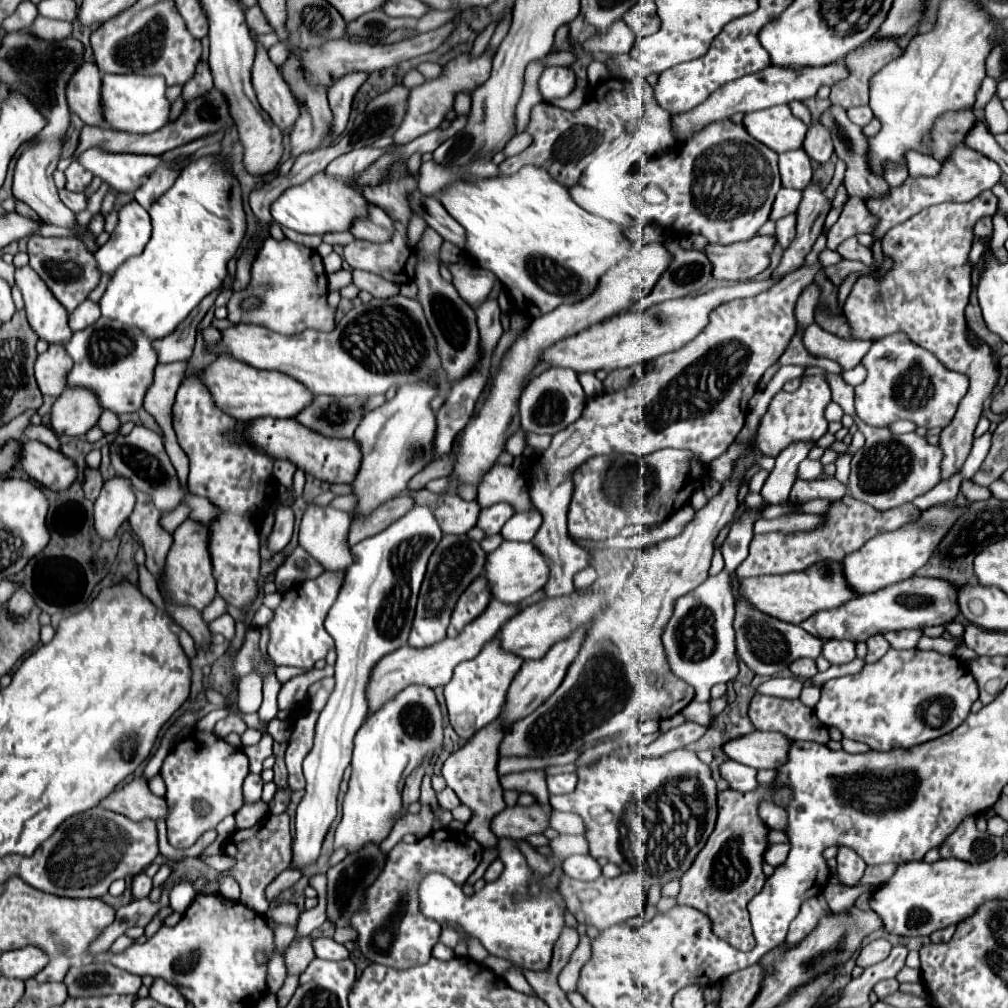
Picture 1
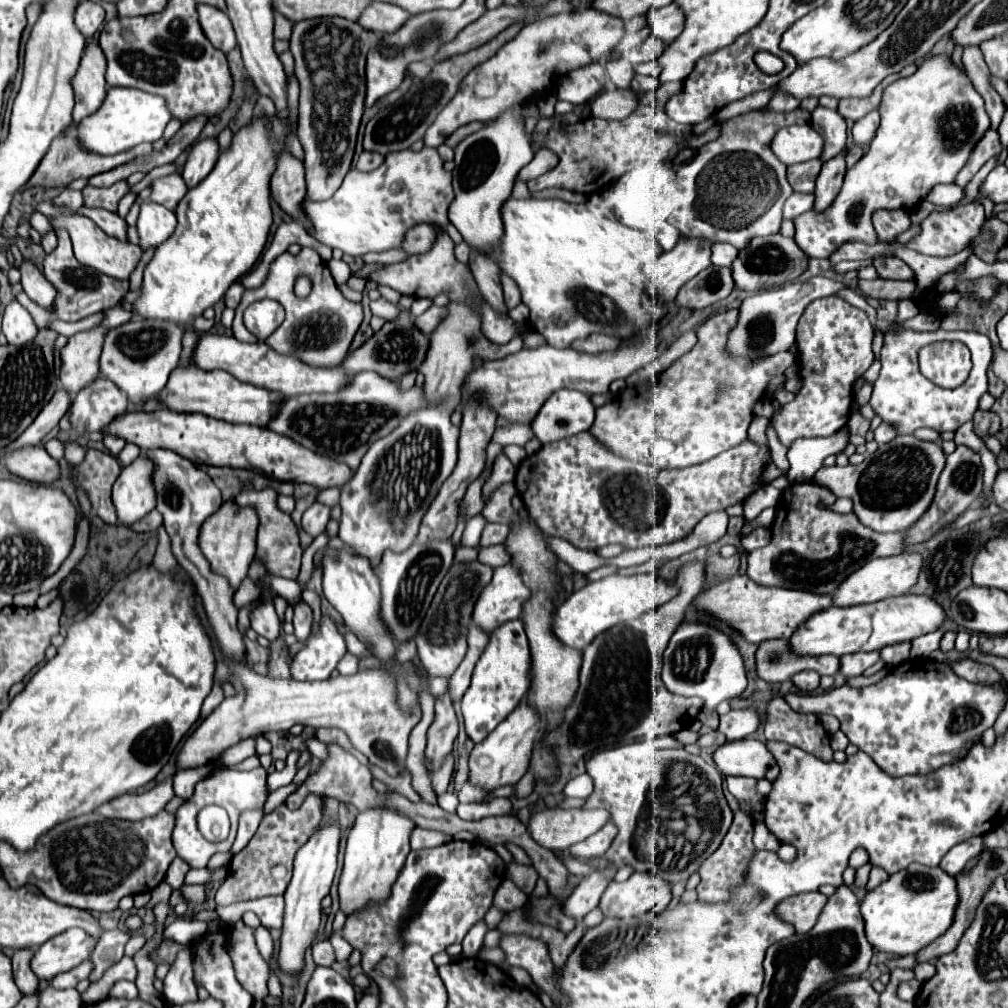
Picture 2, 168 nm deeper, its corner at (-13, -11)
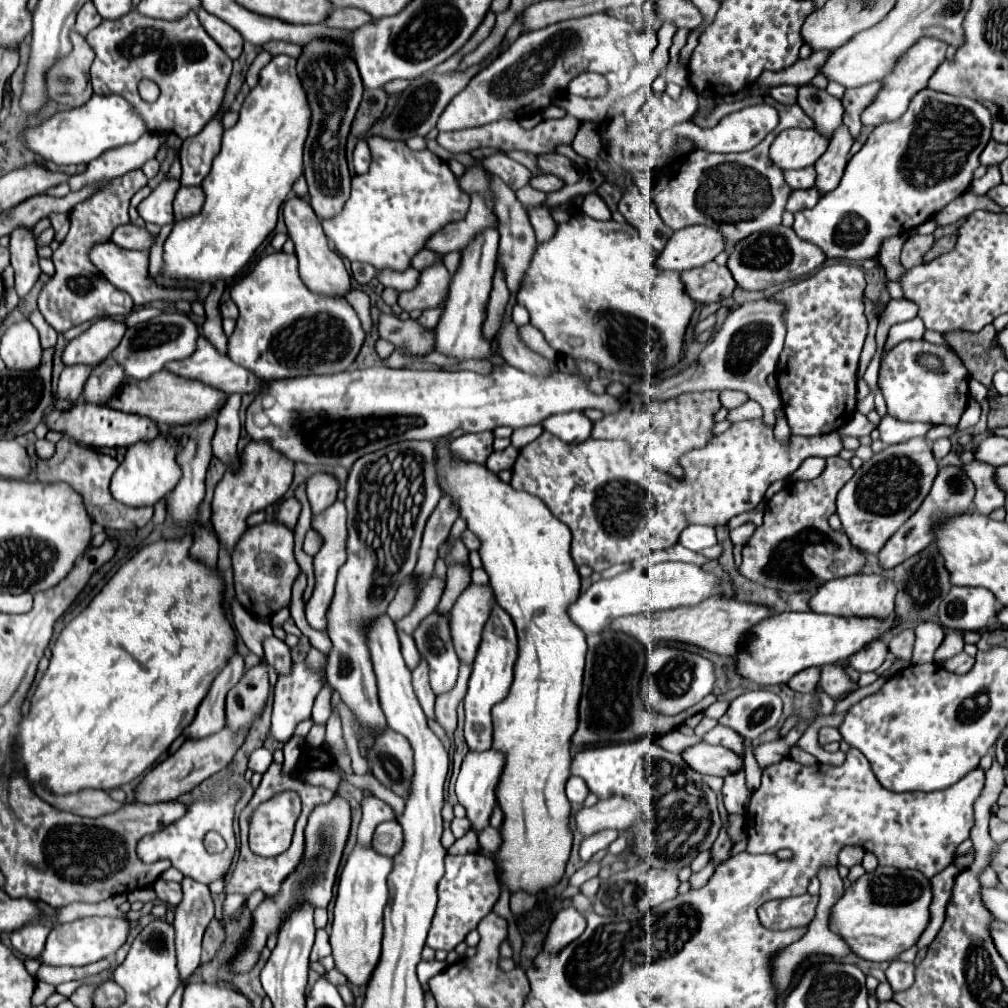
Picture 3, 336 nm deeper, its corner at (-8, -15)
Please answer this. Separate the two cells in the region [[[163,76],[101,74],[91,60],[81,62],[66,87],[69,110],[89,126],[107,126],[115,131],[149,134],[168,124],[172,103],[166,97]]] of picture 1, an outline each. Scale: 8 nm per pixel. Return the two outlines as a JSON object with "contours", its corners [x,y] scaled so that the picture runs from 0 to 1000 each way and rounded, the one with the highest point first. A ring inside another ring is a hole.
{"contours":[[[[90,60],[80,62],[65,86],[68,109],[76,114],[83,123],[103,125],[100,111],[101,73],[96,63]]],[[[101,73],[99,102],[103,125],[130,133],[148,133],[160,128],[167,123],[171,105],[165,96],[166,87],[162,75]]]]}

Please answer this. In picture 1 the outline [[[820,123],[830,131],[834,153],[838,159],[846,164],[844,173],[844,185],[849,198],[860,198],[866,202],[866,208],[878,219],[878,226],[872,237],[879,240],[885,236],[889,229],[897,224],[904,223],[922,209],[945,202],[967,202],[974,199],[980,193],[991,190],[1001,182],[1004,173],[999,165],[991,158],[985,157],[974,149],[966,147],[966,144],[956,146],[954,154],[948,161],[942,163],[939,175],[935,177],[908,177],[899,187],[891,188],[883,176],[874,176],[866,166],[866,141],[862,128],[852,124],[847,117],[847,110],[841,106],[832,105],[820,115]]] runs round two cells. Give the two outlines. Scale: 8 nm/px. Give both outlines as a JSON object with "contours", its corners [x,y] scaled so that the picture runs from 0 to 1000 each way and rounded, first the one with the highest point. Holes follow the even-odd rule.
{"contours":[[[[825,104],[813,114],[813,119],[813,122],[816,122],[823,130],[827,152],[830,153],[830,157],[838,160],[839,170],[837,172],[837,184],[842,196],[853,196],[856,200],[880,196],[882,188],[885,187],[880,183],[876,175],[867,175],[859,165],[860,135],[856,134],[854,126],[845,123],[845,120],[840,116],[840,109],[834,107],[834,105]]],[[[958,143],[948,145],[946,153],[942,155],[940,160],[935,162],[932,174],[928,176],[901,176],[895,184],[882,188],[880,196],[859,199],[859,206],[870,215],[872,220],[865,235],[867,238],[872,238],[878,234],[882,227],[897,221],[920,205],[938,200],[962,199],[972,191],[983,188],[984,186],[991,183],[995,173],[994,168],[983,157],[958,146]]]]}

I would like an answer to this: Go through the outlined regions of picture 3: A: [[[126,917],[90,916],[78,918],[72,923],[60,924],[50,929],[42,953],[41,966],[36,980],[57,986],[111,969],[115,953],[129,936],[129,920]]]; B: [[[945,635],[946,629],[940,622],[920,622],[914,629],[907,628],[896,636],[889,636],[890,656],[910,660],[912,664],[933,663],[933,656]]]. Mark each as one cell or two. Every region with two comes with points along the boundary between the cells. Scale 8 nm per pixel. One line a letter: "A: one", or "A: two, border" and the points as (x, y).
A: two, border (112, 960), (104, 957), (84, 965), (68, 966), (54, 966), (49, 963), (43, 963)
B: two, border (914, 629), (915, 639), (910, 660)

